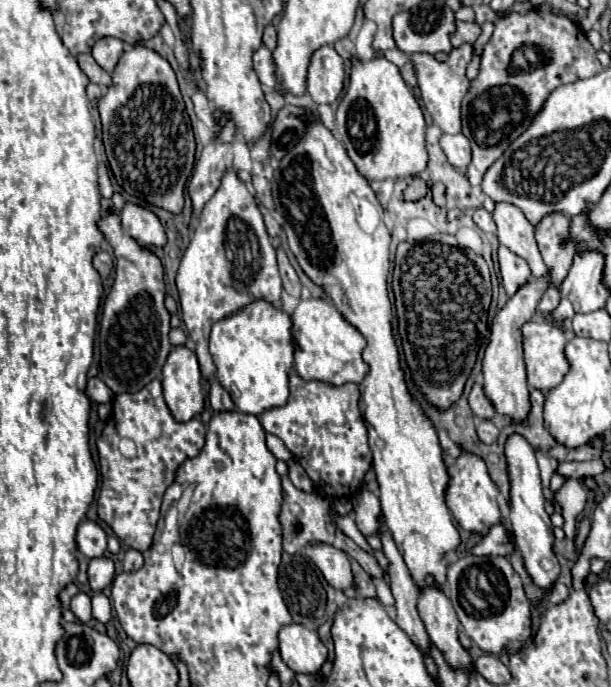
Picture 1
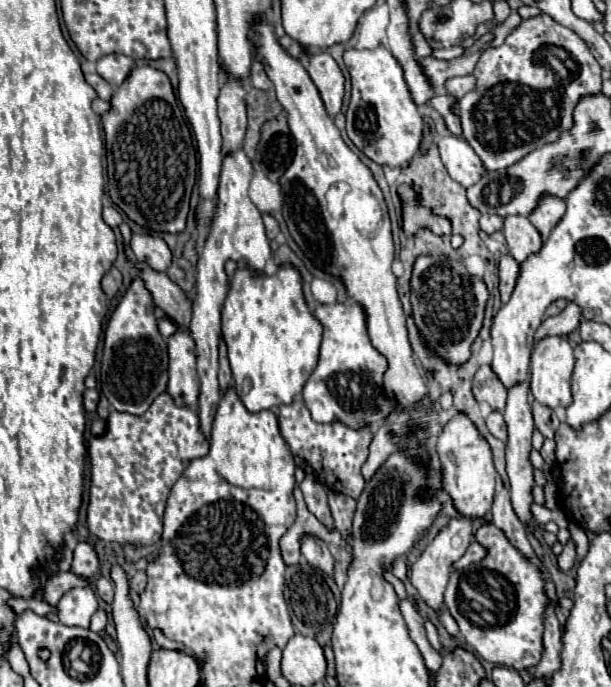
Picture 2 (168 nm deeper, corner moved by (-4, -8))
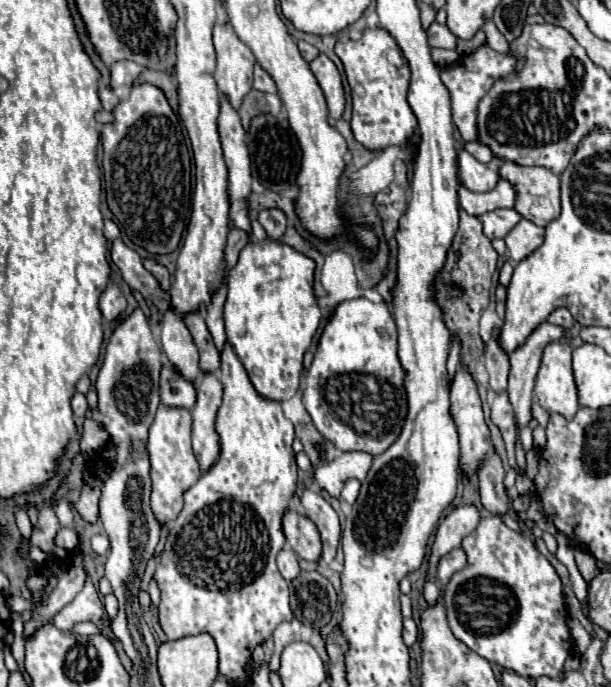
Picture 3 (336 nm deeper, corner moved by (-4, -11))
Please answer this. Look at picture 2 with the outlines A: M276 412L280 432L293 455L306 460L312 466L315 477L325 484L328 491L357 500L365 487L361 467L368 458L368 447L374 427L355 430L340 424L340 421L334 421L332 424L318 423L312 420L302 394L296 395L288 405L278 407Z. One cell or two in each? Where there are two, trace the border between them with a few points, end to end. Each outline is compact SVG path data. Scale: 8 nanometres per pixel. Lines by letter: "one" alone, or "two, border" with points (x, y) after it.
A: one

